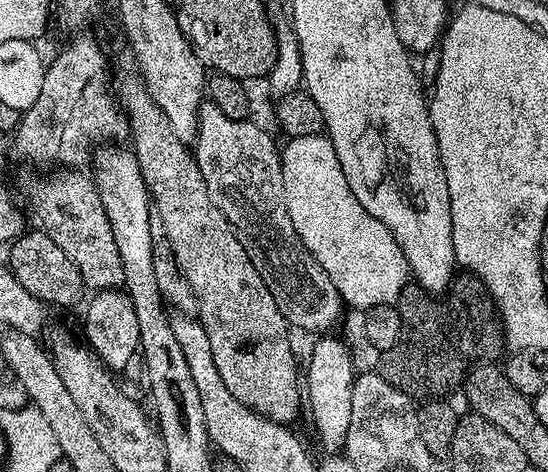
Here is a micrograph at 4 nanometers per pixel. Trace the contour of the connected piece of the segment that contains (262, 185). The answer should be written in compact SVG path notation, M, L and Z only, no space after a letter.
M209 99L204 100L199 107L199 134L193 142L193 152L195 155L195 162L199 165L201 175L205 179L205 187L209 187L209 195L213 199L213 203L225 215L225 219L231 224L234 229L237 239L241 243L241 247L245 247L245 251L249 255L249 259L253 263L253 267L257 267L257 271L261 275L261 279L265 283L265 287L269 287L269 291L273 295L273 299L277 303L277 307L281 311L281 315L287 320L288 326L294 327L299 331L306 331L308 334L323 335L331 329L339 321L339 316L345 312L345 306L342 297L340 297L337 287L333 287L333 283L329 279L329 275L325 275L323 268L317 263L317 259L313 259L311 252L304 247L301 239L297 235L297 231L293 227L293 223L289 219L289 211L285 207L285 187L283 186L283 162L281 160L280 150L275 149L275 141L262 129L259 125L254 125L254 120L248 119L246 121L234 121L229 119L221 112L221 107L217 107Z

